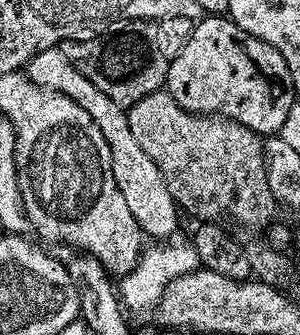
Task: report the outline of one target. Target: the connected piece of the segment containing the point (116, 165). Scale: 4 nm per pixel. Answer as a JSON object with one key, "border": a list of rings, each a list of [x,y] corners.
{"border":[[[60,48],[36,52],[30,57],[30,61],[26,63],[24,73],[36,85],[68,96],[80,108],[84,108],[88,112],[88,116],[92,116],[92,120],[96,120],[100,132],[104,132],[104,140],[110,149],[112,176],[116,180],[116,188],[120,188],[120,193],[124,195],[124,201],[127,202],[132,216],[138,221],[139,230],[142,231],[143,235],[150,237],[151,234],[154,237],[151,239],[154,240],[169,239],[173,235],[170,233],[178,226],[180,207],[174,201],[172,192],[168,192],[168,184],[164,184],[164,176],[160,176],[160,168],[156,168],[156,164],[152,164],[152,156],[148,156],[148,152],[144,152],[144,148],[140,148],[140,144],[136,144],[136,136],[132,136],[132,128],[128,128],[126,110],[123,109],[120,103],[109,98],[100,88],[96,88],[96,84],[92,84],[92,80],[88,80],[88,76],[84,76],[84,72],[77,70],[72,64],[72,60],[68,60],[68,56],[64,56],[64,52]]]}

